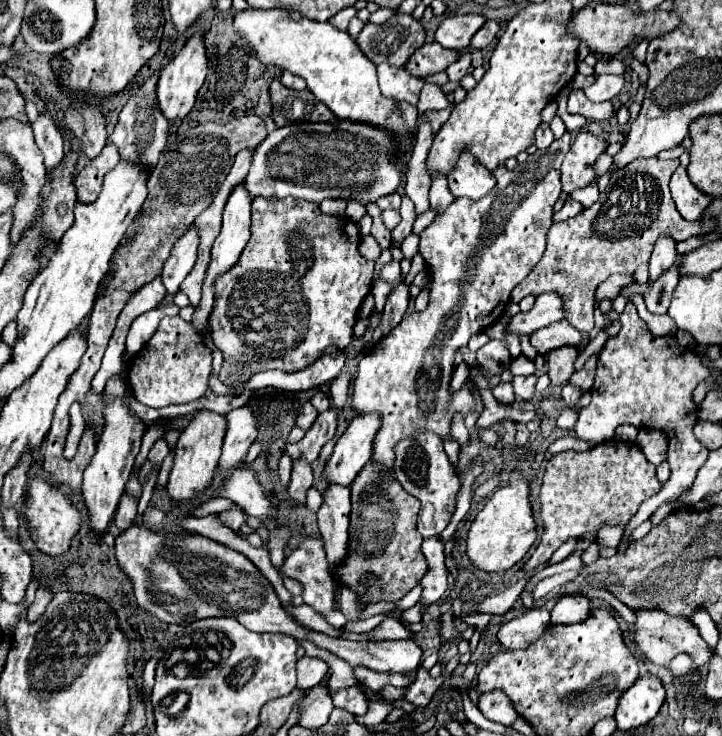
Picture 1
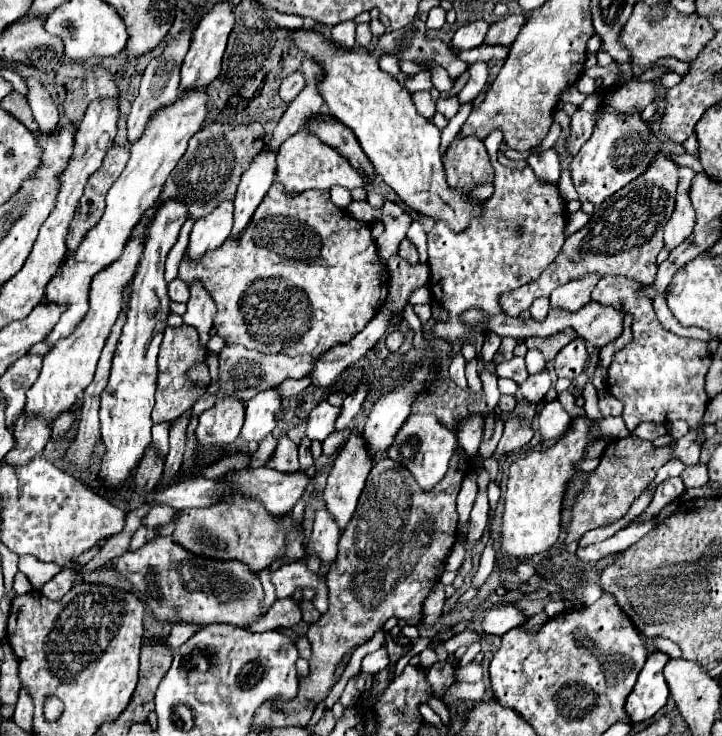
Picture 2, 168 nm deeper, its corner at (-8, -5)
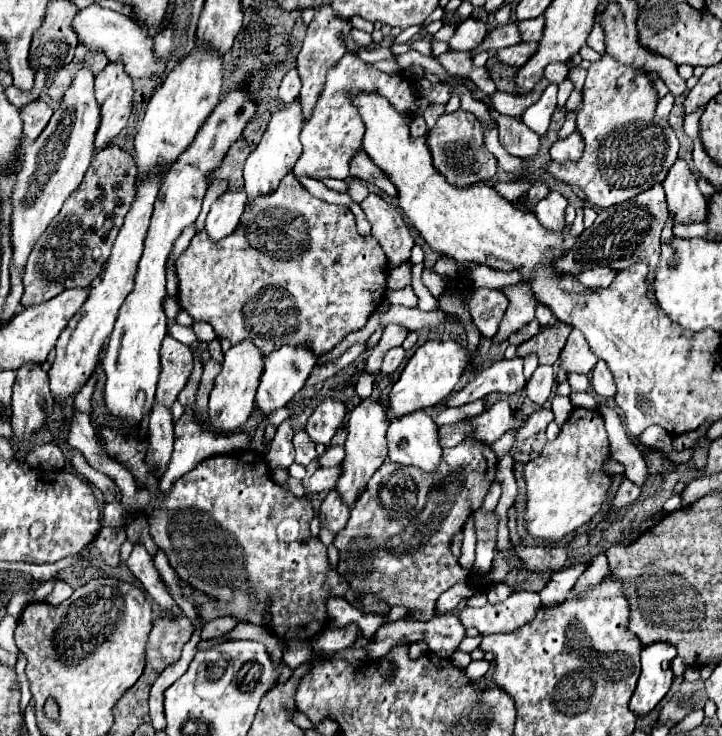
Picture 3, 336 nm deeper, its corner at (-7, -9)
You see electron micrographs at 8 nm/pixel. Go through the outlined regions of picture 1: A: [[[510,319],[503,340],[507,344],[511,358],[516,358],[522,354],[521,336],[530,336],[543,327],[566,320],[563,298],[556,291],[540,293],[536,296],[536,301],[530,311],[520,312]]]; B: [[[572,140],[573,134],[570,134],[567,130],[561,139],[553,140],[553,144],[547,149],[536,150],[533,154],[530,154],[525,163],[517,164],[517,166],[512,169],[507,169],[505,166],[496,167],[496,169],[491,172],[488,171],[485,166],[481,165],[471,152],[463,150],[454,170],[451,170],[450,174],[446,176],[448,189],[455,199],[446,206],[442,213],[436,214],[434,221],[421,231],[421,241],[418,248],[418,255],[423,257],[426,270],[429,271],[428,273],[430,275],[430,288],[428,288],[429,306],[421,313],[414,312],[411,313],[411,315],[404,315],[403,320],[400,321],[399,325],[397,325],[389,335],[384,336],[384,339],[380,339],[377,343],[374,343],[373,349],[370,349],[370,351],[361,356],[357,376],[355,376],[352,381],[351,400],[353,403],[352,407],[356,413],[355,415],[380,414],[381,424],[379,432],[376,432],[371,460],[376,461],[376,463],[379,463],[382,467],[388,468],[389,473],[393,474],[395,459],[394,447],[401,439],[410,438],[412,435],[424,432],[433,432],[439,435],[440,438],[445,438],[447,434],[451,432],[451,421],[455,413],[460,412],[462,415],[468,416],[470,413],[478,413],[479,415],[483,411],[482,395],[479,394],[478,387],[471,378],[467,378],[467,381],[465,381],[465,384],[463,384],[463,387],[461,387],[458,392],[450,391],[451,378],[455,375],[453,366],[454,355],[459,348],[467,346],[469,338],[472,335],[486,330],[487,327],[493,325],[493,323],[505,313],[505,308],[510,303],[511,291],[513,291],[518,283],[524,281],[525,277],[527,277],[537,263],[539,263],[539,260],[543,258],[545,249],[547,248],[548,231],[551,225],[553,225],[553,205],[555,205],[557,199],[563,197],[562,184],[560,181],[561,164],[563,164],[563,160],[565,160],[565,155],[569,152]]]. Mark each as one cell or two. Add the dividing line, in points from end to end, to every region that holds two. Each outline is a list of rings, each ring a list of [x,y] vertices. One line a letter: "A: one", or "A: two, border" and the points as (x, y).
A: one
B: two, border (490, 172), (494, 178), (494, 184), (481, 198), (455, 198)

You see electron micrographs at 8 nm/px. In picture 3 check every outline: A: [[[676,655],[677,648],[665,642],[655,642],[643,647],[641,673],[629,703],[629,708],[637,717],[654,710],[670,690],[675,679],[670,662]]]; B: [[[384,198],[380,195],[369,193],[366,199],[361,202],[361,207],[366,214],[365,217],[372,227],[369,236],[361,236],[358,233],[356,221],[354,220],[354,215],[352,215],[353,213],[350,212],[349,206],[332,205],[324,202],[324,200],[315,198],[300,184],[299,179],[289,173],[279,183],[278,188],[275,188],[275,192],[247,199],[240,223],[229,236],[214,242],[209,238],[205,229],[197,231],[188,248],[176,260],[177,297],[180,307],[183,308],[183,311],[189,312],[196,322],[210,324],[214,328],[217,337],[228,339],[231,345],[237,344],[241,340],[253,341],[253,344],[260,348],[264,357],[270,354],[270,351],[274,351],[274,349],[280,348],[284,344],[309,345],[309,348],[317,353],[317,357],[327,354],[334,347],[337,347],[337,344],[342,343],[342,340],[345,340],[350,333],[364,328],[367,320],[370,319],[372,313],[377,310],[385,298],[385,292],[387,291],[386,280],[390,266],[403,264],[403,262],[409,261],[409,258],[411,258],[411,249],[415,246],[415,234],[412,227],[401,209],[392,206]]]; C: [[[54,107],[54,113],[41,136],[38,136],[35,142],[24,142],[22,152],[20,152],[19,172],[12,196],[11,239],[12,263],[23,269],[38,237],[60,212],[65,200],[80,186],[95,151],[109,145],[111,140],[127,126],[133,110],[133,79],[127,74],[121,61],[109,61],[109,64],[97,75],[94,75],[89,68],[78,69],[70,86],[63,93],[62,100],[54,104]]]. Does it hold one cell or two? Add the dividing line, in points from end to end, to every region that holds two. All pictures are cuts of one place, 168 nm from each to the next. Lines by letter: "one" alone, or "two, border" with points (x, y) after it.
A: one
B: two, border (370, 235), (378, 242), (390, 265)
C: two, border (95, 75), (94, 96), (100, 109), (100, 123), (94, 137), (94, 144), (97, 148)

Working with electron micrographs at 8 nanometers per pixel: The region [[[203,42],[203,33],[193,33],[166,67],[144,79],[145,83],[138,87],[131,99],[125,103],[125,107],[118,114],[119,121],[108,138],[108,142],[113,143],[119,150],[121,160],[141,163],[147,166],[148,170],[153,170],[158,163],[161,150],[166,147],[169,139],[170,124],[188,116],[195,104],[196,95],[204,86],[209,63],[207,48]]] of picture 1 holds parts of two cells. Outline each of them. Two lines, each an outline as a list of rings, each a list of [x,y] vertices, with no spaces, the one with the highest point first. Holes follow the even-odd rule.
[[[200,31],[193,33],[183,48],[178,50],[166,64],[166,67],[159,72],[156,99],[158,99],[160,111],[170,124],[188,116],[193,104],[195,104],[196,95],[204,86],[209,63],[207,48],[203,42],[203,33]]]
[[[154,72],[144,79],[145,83],[136,89],[131,99],[125,103],[125,107],[121,109],[118,114],[119,121],[116,123],[112,135],[108,138],[108,142],[113,143],[119,150],[121,160],[141,163],[147,166],[148,170],[153,170],[158,163],[161,150],[166,147],[167,139],[169,139],[170,123],[168,123],[167,118],[164,118],[162,111],[160,111],[158,99],[156,99],[159,76],[158,72]]]

